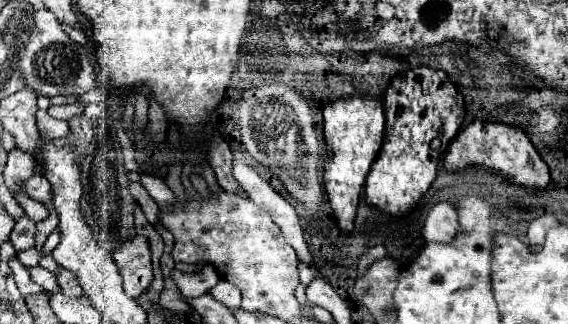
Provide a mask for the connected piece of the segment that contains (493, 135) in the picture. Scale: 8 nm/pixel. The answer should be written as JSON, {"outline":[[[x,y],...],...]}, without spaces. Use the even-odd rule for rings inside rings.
{"outline":[[[474,119],[470,125],[466,125],[448,145],[444,167],[446,169],[462,169],[466,165],[486,165],[496,171],[502,171],[504,175],[512,177],[516,183],[526,187],[546,187],[550,181],[548,165],[542,161],[538,151],[534,149],[530,137],[522,127],[516,125],[504,125],[504,123],[490,123],[482,119]]]}

